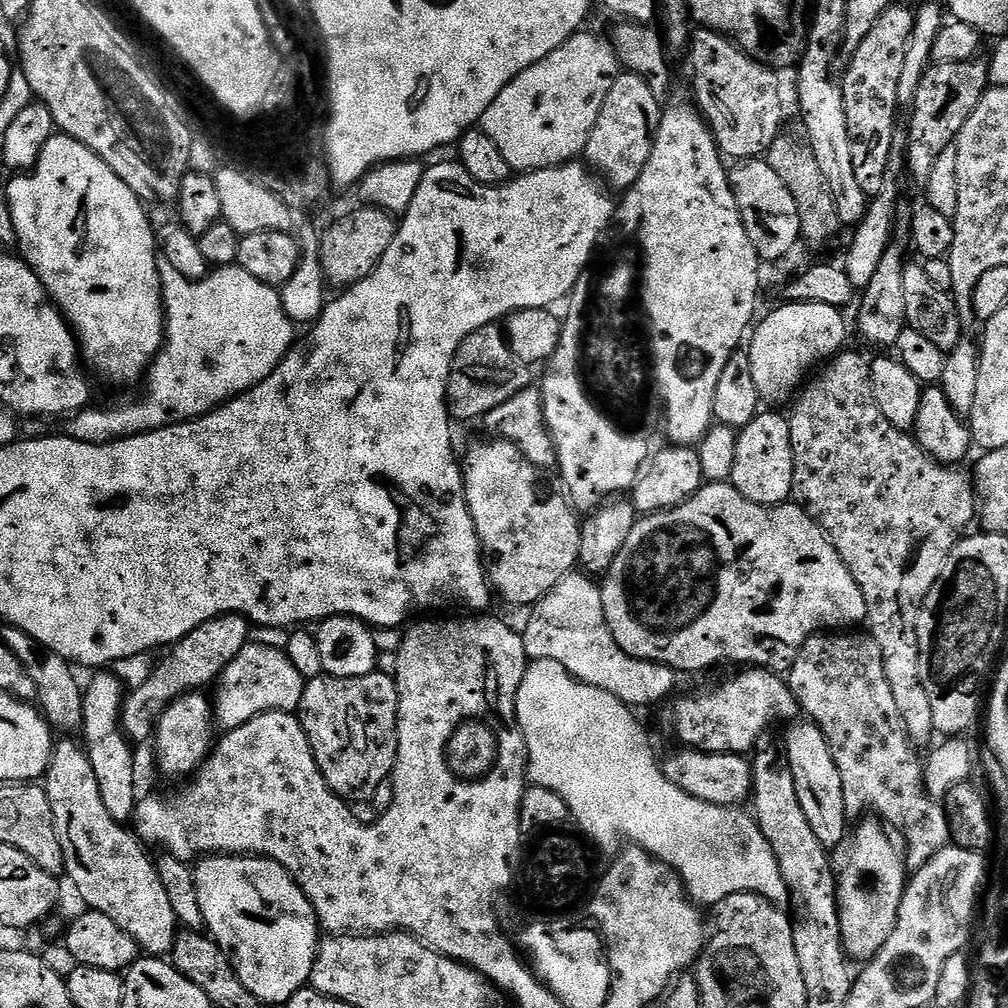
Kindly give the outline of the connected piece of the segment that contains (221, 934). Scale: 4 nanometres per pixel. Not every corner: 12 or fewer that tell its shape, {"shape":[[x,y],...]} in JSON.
{"shape":[[212,854],[194,879],[242,986],[287,1005],[320,919],[265,856]]}

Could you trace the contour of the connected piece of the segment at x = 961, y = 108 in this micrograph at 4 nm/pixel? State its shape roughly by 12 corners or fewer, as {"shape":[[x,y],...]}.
{"shape":[[983,59],[932,64],[912,100],[907,175],[928,183],[988,91]]}

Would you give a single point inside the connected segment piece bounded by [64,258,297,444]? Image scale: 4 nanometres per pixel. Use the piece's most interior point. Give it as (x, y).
(221, 339)

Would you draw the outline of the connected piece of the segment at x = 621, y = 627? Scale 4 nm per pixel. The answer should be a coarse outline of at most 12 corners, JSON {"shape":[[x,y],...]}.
{"shape":[[708,482],[600,584],[677,674],[786,674],[866,598],[795,502]]}

